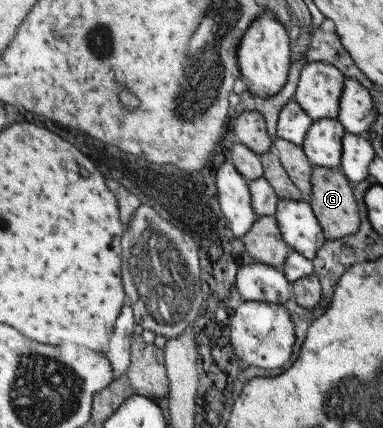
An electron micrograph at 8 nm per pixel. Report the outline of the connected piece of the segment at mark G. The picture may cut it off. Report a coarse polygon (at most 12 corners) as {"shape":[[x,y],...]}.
{"shape":[[313,167],[307,197],[323,240],[359,231],[361,214],[340,167]]}

